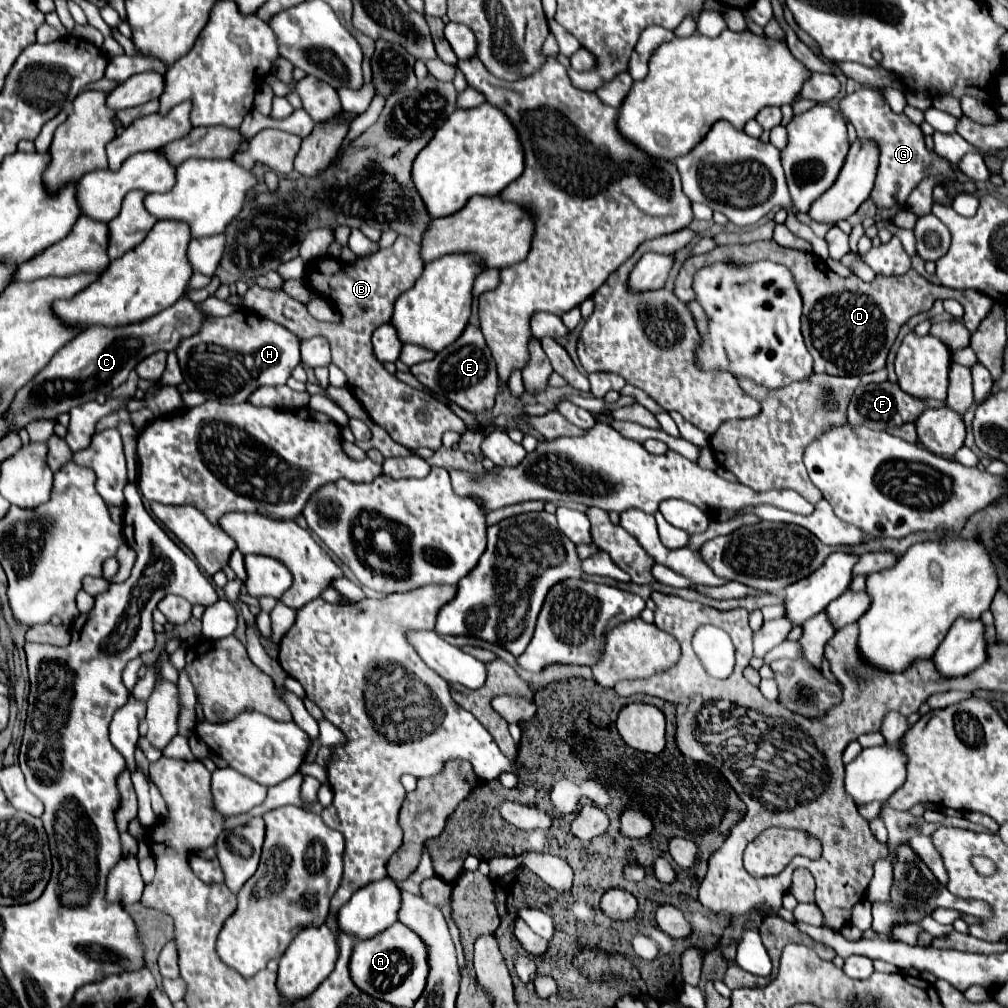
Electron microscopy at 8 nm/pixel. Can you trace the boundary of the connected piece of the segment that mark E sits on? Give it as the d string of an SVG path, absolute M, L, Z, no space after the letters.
M467 325L463 335L451 343L447 349L435 355L435 359L417 363L411 367L411 373L427 387L433 387L435 391L439 387L453 387L453 403L461 409L479 415L495 405L497 395L497 363L485 343L485 337L479 327Z

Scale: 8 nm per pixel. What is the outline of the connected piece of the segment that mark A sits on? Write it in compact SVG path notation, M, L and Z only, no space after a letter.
M397 921L373 939L355 943L349 959L349 973L363 993L395 1007L411 1007L413 1001L419 999L427 979L427 949L411 929Z

